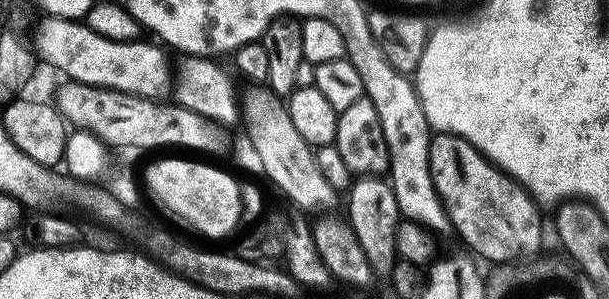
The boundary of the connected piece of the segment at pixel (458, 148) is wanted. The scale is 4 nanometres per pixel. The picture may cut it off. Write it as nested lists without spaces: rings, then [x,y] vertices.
[[[443,132],[434,135],[429,141],[429,173],[433,179],[433,185],[437,191],[437,196],[441,200],[441,207],[444,208],[445,213],[449,215],[449,222],[452,231],[457,231],[479,255],[485,260],[493,260],[492,262],[517,262],[522,258],[533,258],[537,251],[541,248],[541,216],[539,211],[539,205],[520,184],[517,183],[513,177],[507,175],[507,173],[501,171],[493,161],[486,158],[486,156],[480,152],[477,148],[474,148],[472,144],[468,144],[462,136],[453,136],[449,132]]]

